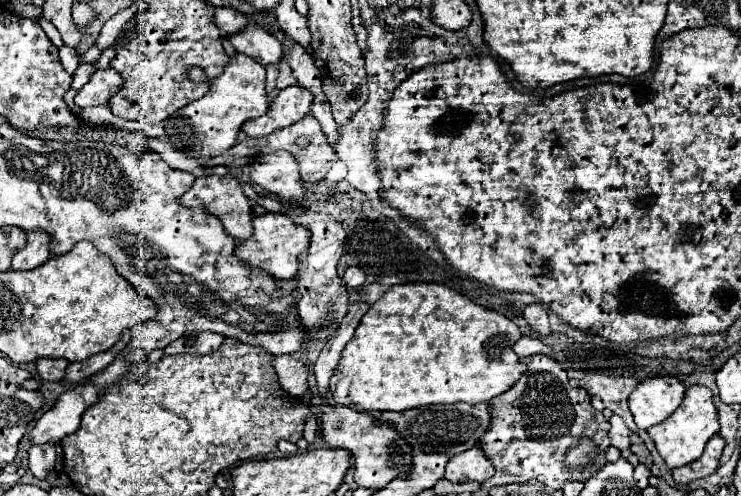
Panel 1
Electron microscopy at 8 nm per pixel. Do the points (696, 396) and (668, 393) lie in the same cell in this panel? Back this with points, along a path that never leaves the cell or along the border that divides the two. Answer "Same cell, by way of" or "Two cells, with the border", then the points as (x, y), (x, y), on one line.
Two cells, with the border (647, 430), (662, 423), (677, 410), (677, 407), (683, 402), (686, 388)

